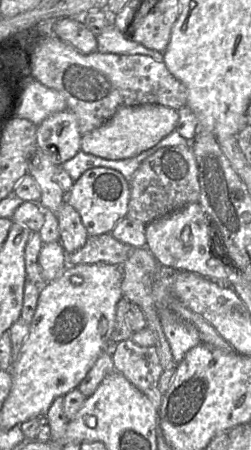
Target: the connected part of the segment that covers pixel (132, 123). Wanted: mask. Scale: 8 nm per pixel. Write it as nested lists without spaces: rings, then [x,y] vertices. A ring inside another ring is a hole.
[[[163,105],[122,106],[103,125],[81,136],[81,151],[108,160],[135,157],[173,132],[178,118],[175,109]]]

